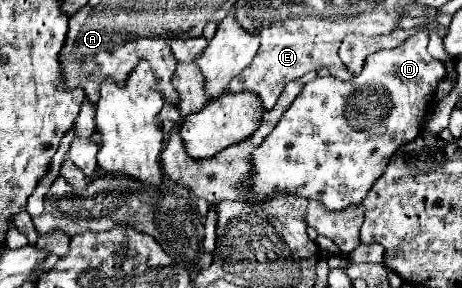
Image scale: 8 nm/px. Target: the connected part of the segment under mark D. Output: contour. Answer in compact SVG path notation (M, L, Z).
M418 25L416 33L402 45L370 55L362 67L362 73L350 81L316 77L314 81L306 83L304 91L294 99L274 131L264 139L260 147L254 149L254 185L268 197L274 193L312 197L316 201L322 201L330 211L360 205L374 181L384 173L390 155L422 131L426 111L434 101L436 85L446 77L446 63L434 59L426 51L426 45L428 31L424 25Z

